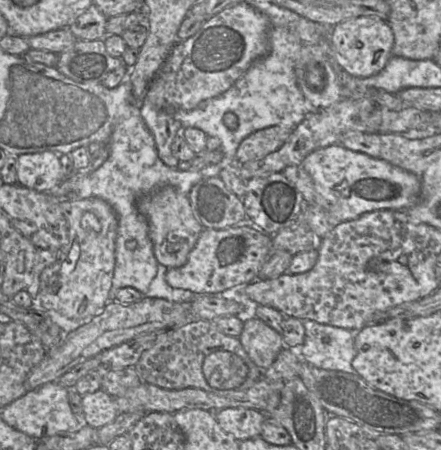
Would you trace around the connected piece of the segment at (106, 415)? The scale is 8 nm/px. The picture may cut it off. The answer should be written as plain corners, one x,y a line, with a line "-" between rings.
103,390
82,395
83,422
99,429
111,423
119,414
114,397

